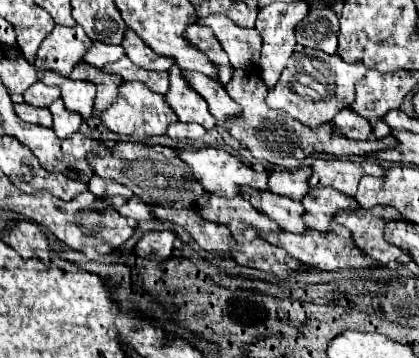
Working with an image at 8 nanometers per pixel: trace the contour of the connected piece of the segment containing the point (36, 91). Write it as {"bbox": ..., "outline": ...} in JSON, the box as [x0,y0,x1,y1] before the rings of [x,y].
{"bbox":[24,82,60,106],"outline":[[[36,82],[24,92],[24,102],[34,106],[50,106],[58,96],[60,96],[60,90],[56,86],[46,86],[42,82]]]}

